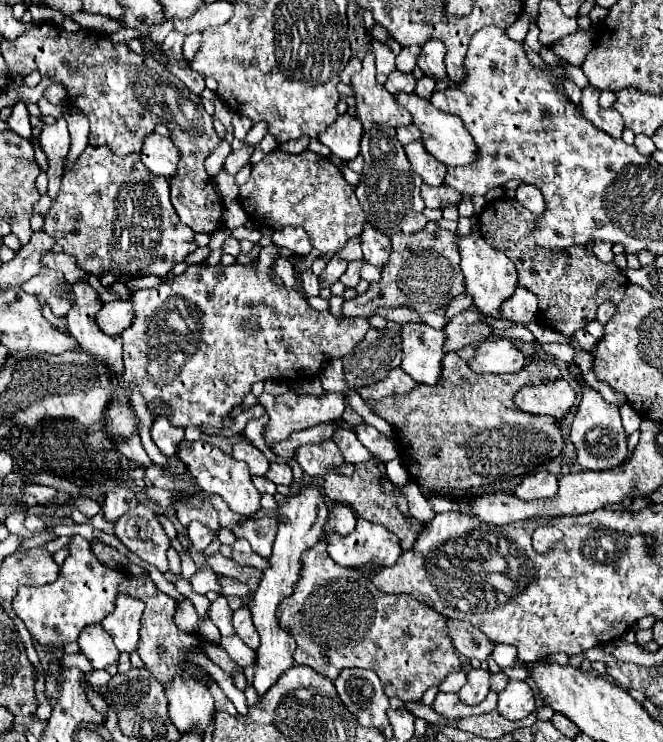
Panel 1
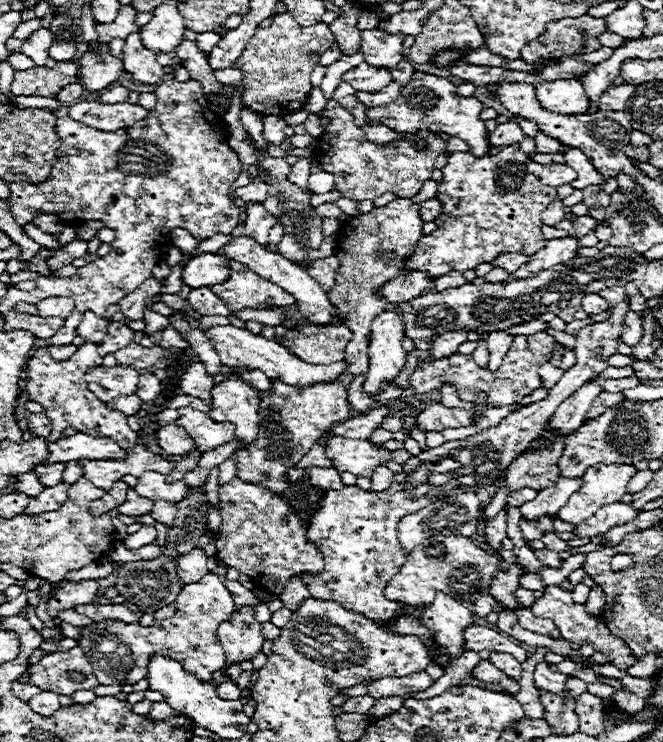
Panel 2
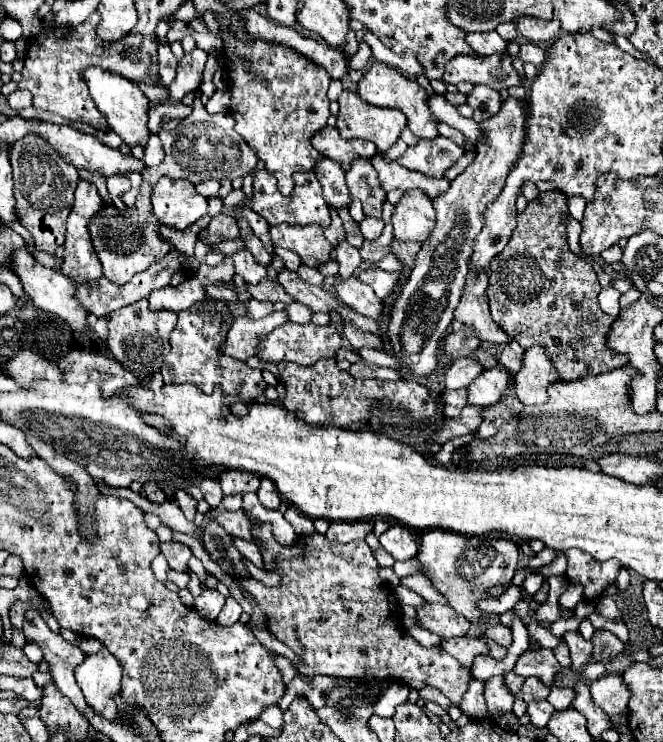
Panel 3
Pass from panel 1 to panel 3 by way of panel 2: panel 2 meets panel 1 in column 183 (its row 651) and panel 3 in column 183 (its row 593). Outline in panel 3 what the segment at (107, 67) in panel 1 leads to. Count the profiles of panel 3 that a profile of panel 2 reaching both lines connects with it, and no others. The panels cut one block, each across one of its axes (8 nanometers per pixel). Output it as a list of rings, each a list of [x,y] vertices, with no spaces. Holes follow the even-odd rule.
[[[162,176],[153,187],[152,208],[160,222],[184,230],[208,212],[208,200],[194,190],[194,184]]]

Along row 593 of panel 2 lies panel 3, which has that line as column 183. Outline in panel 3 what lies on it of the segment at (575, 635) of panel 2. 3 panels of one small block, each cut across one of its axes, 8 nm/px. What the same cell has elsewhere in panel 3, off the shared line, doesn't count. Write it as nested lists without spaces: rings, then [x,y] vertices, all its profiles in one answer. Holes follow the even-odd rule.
[[[166,542],[160,548],[162,548],[162,554],[166,556],[166,560],[168,560],[172,570],[178,570],[178,572],[188,570],[188,558],[192,556],[188,546],[184,546],[180,542]]]

